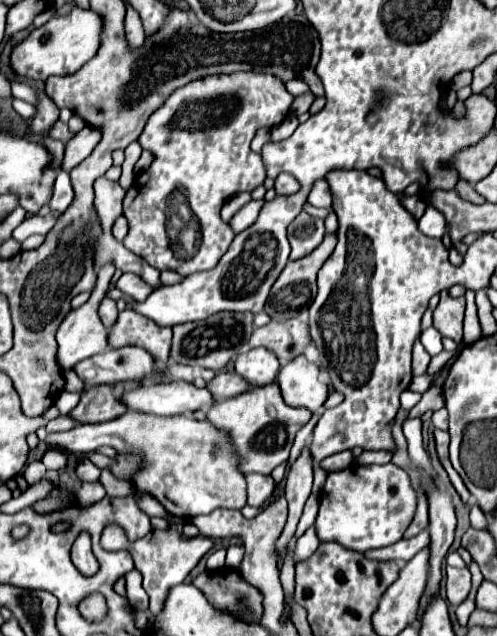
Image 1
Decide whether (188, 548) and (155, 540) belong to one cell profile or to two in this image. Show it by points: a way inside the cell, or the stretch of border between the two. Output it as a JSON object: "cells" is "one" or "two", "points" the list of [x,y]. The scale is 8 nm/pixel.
{"cells":"one","points":[[171,547]]}

